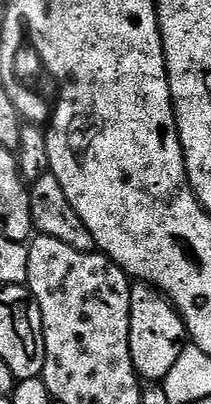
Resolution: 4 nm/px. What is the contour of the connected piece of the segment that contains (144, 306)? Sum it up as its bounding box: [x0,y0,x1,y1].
[130,282,186,381]

